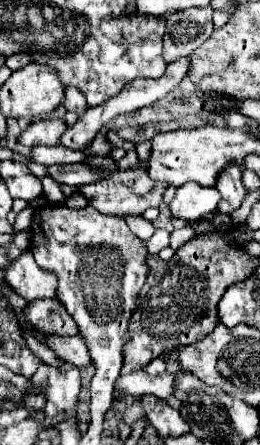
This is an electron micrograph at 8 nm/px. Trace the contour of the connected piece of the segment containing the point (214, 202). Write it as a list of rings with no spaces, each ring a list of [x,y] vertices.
[[[186,183],[176,189],[176,197],[170,205],[170,211],[174,217],[186,219],[186,221],[196,221],[196,219],[202,219],[204,215],[216,211],[220,199],[222,199],[222,195],[218,195],[218,189],[202,187],[198,183]]]

